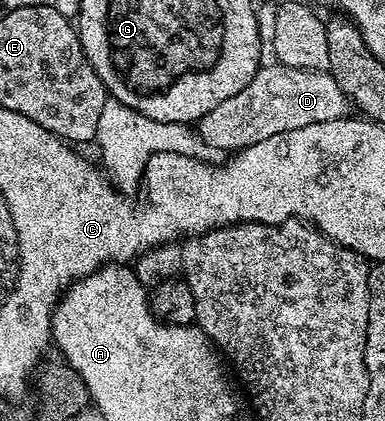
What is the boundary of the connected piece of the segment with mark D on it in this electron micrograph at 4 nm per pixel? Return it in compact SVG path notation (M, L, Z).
M263 65L256 72L256 76L252 76L252 84L248 84L248 88L224 100L224 104L216 104L216 108L212 108L208 116L196 123L196 133L207 146L215 151L237 152L252 144L260 144L260 140L268 140L268 136L292 132L292 128L308 128L308 124L324 124L324 120L340 120L351 113L350 99L325 69L304 70L300 66L273 65Z

